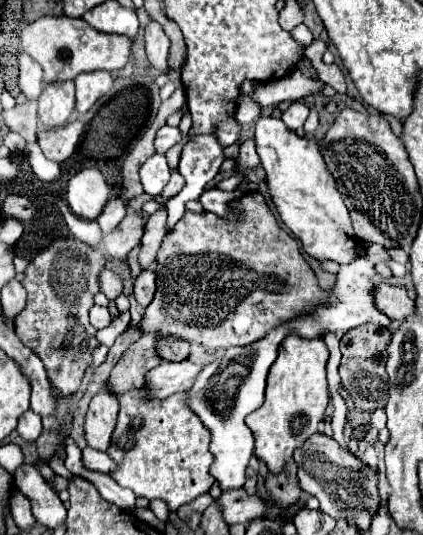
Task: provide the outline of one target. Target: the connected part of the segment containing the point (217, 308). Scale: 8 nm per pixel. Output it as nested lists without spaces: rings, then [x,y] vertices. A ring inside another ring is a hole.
[[[249,192],[237,202],[239,218],[219,218],[209,212],[185,212],[185,216],[165,234],[163,244],[157,252],[157,292],[153,302],[145,310],[145,320],[141,326],[141,338],[131,344],[121,360],[113,366],[107,386],[119,396],[131,388],[143,388],[145,372],[155,368],[161,358],[155,352],[157,332],[175,334],[209,348],[231,348],[247,346],[253,340],[261,340],[271,328],[309,312],[315,304],[323,302],[330,291],[321,290],[317,278],[305,258],[301,256],[299,244],[293,236],[279,228],[273,212],[269,210],[265,198],[259,192]]]

